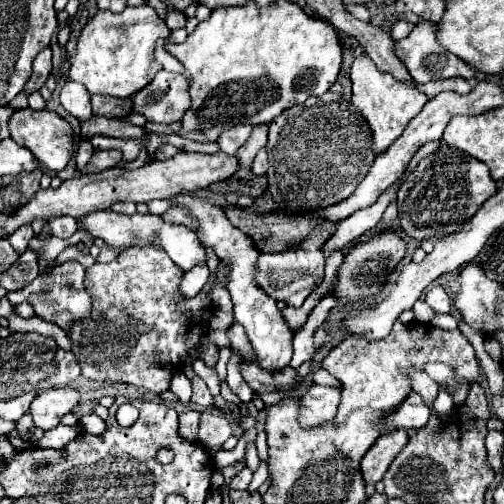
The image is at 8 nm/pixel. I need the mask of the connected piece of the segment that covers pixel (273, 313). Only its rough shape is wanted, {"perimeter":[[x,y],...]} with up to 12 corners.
{"perimeter":[[178,193],[200,219],[198,239],[232,271],[226,289],[256,365],[284,369],[292,335],[256,287],[258,251],[220,207]]}

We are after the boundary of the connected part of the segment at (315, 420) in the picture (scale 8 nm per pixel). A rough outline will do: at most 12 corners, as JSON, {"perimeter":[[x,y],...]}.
{"perimeter":[[312,385],[300,405],[304,429],[330,423],[340,389]]}

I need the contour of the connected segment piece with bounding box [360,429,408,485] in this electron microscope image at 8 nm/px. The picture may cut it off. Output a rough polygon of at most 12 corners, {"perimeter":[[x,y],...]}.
{"perimeter":[[384,433],[362,457],[362,477],[376,485],[408,437]]}

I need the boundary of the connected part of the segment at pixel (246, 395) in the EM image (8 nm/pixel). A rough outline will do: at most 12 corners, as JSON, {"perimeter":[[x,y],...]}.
{"perimeter":[[242,355],[228,359],[228,387],[240,401],[250,403],[254,391],[238,373]]}

